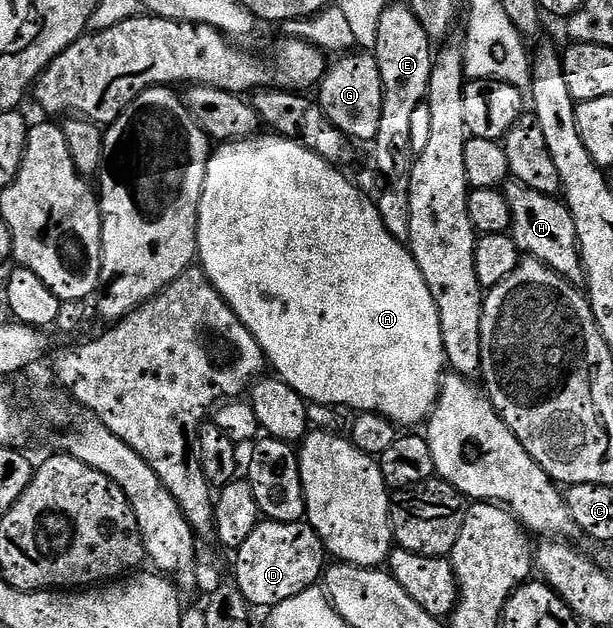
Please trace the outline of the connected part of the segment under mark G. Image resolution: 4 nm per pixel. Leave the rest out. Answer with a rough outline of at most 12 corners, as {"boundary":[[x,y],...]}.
{"boundary":[[345,53],[319,84],[321,112],[350,140],[383,117],[373,53]]}

